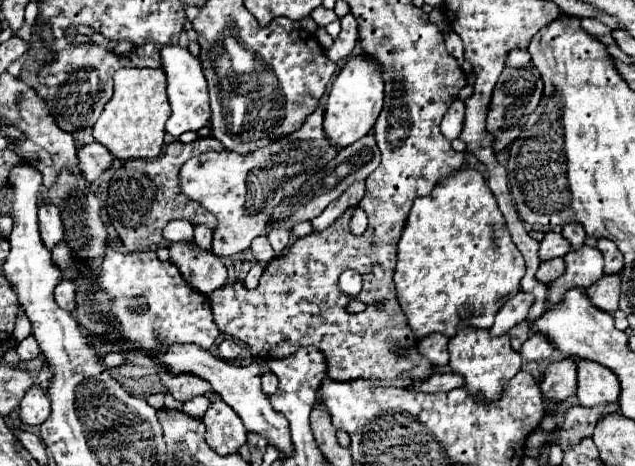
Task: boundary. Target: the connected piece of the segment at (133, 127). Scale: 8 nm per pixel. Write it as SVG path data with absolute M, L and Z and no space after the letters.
M120 68L114 74L114 94L94 124L96 142L110 148L116 158L156 158L164 144L164 124L170 118L166 74L160 68Z

